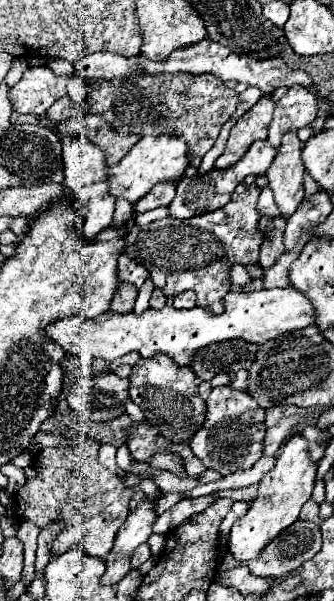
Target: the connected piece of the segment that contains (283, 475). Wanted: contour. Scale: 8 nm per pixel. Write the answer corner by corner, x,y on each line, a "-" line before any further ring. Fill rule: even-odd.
296,431
286,439
282,453
276,459
276,465
262,477
258,497
248,509
248,513
232,525
228,551
238,563
258,559
264,547
298,519
302,505
310,499
314,487
314,475
316,475
316,463
310,461
308,457
308,441
304,441

